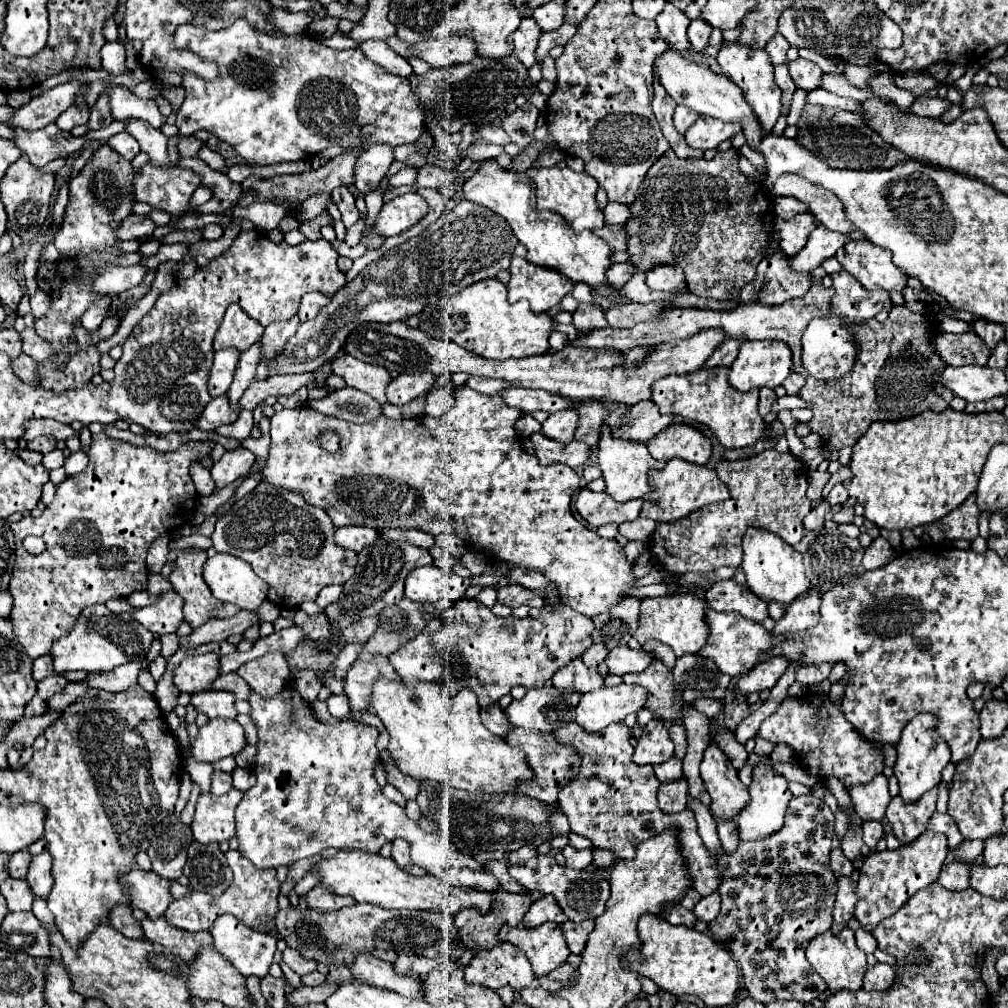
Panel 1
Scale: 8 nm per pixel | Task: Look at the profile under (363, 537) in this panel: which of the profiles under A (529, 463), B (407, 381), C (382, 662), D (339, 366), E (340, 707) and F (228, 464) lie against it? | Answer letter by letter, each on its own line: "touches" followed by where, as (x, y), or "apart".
A: touches (359, 525)
B: apart
C: apart
D: apart
E: apart
F: apart

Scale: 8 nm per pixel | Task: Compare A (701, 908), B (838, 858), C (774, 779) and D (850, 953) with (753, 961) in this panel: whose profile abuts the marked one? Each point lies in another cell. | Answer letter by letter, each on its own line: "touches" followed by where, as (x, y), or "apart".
A: touches (719, 907)
B: touches (829, 863)
C: touches (774, 831)
D: touches (809, 962)

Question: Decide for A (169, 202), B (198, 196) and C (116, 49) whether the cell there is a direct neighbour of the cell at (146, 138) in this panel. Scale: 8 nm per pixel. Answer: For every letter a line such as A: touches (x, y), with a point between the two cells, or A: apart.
A: touches (160, 166)
B: apart
C: apart

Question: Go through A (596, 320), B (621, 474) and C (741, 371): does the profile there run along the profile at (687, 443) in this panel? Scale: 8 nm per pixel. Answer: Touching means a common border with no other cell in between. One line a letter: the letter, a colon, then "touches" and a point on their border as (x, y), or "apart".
A: apart
B: touches (652, 455)
C: apart

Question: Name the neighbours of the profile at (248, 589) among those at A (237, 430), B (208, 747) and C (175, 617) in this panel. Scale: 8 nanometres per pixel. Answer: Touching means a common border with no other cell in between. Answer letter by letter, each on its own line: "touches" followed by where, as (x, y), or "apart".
A: apart
B: apart
C: apart

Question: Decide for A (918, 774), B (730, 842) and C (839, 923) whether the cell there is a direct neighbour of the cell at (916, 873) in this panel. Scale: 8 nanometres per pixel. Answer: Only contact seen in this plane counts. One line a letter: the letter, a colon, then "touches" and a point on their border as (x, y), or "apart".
A: apart
B: apart
C: touches (857, 899)

